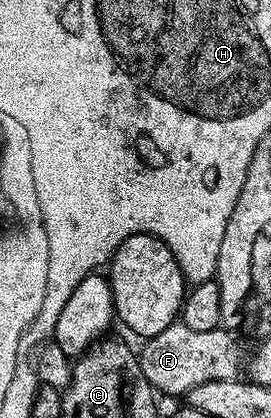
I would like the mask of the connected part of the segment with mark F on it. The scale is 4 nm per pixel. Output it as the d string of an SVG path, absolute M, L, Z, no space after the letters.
M177 320L162 332L158 332L158 336L147 339L143 343L144 347L139 347L138 357L140 359L140 367L146 376L147 382L150 383L154 390L158 391L161 395L170 394L172 396L180 395L181 397L191 387L206 383L207 380L233 380L239 375L236 374L239 370L241 373L240 346L236 343L236 336L233 331L223 328L198 332L194 328L190 328L183 321Z

